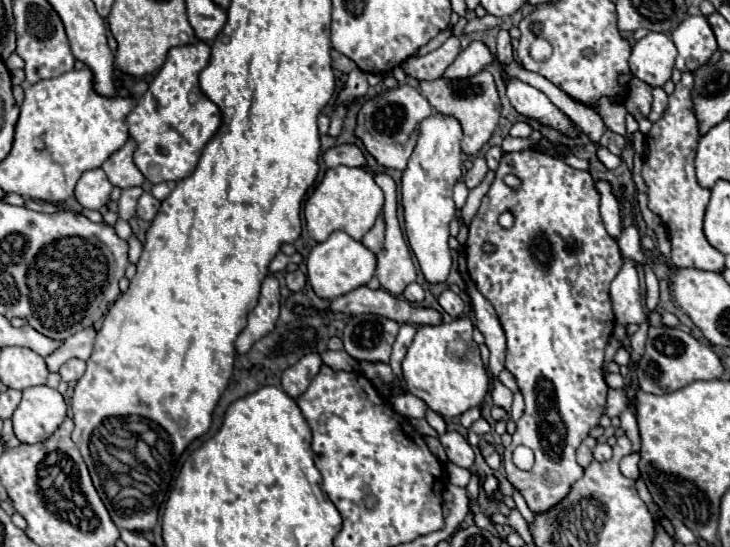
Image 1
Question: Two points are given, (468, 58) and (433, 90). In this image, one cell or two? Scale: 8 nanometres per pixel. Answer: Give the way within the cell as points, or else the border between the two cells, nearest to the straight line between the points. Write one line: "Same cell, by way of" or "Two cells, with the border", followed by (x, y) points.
Two cells, with the border (443, 76), (445, 79), (448, 80), (467, 79), (467, 77), (473, 77), (473, 75), (477, 75), (477, 73), (480, 73), (485, 68)

